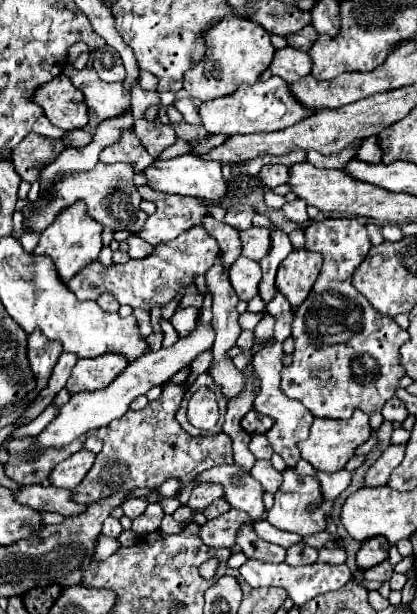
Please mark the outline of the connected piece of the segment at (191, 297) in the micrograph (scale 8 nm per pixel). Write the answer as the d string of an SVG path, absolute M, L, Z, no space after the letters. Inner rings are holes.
M190 286L188 290L186 290L186 294L184 294L184 298L180 300L180 304L178 306L192 306L192 304L196 304L196 308L202 308L202 300L204 300L204 296L198 292L198 288L196 286Z

